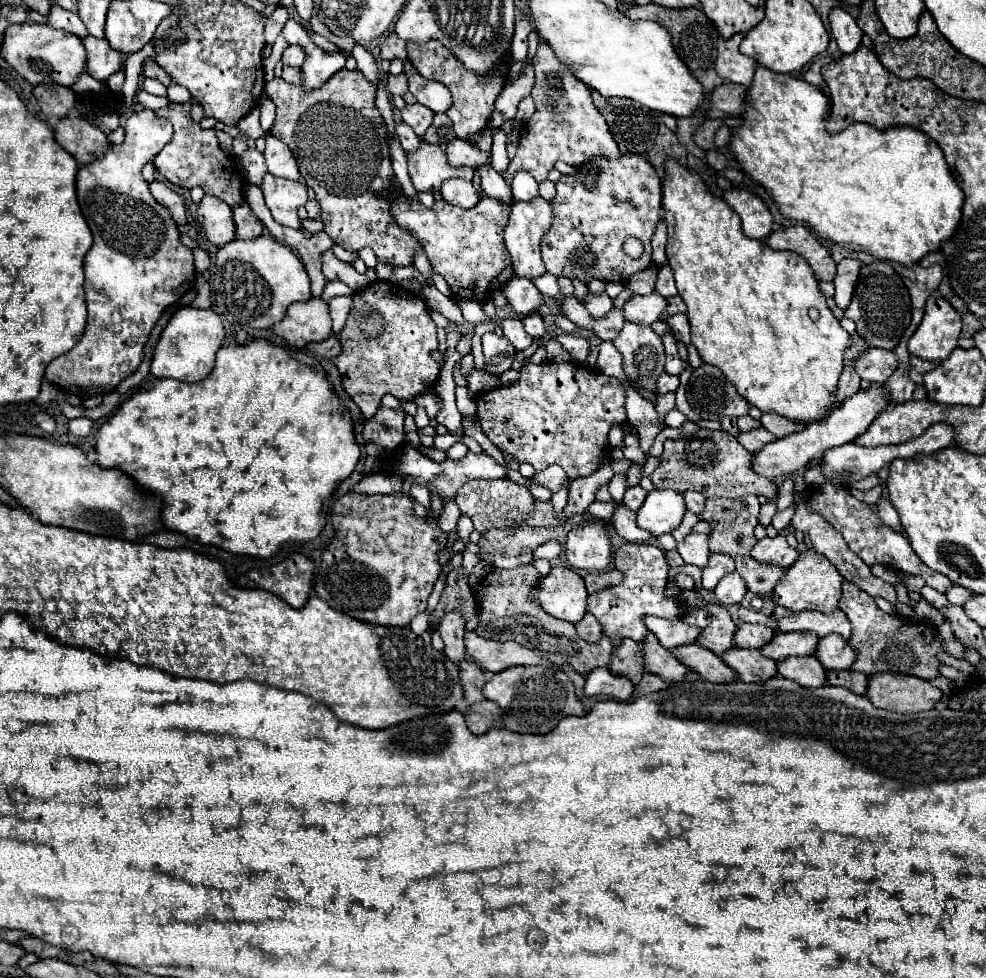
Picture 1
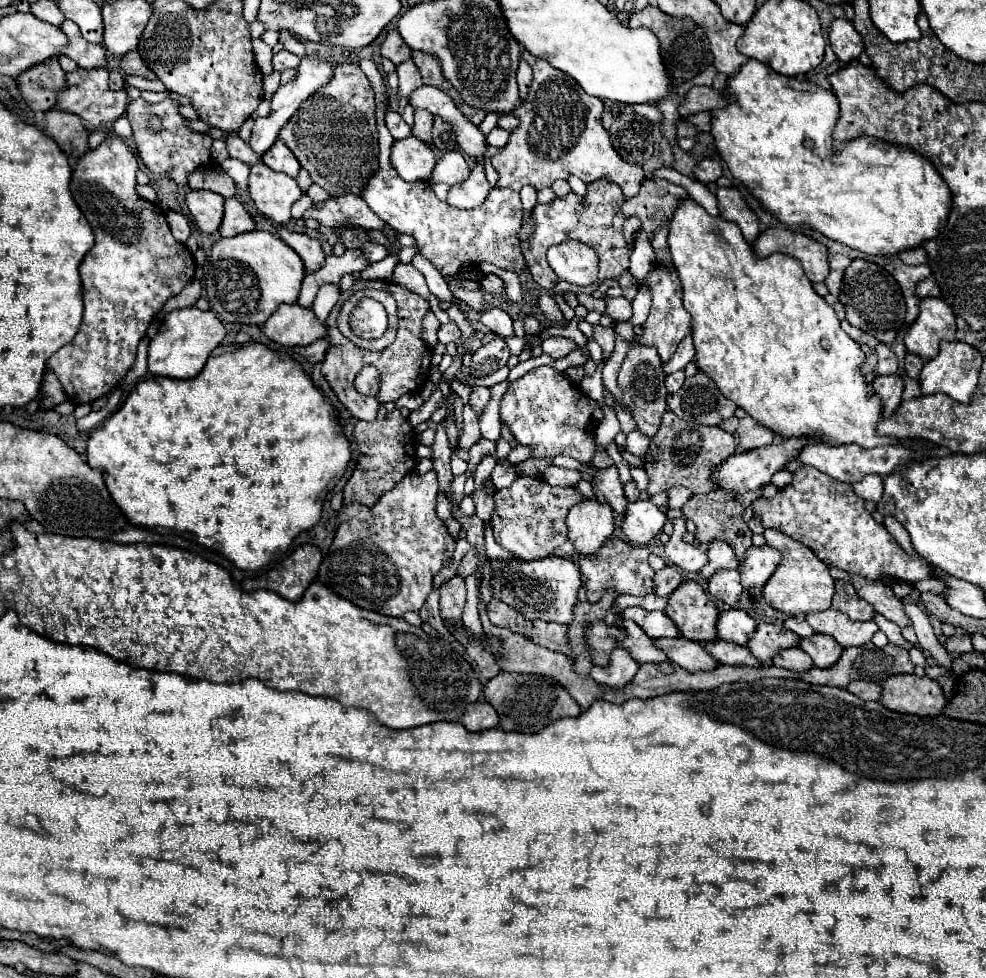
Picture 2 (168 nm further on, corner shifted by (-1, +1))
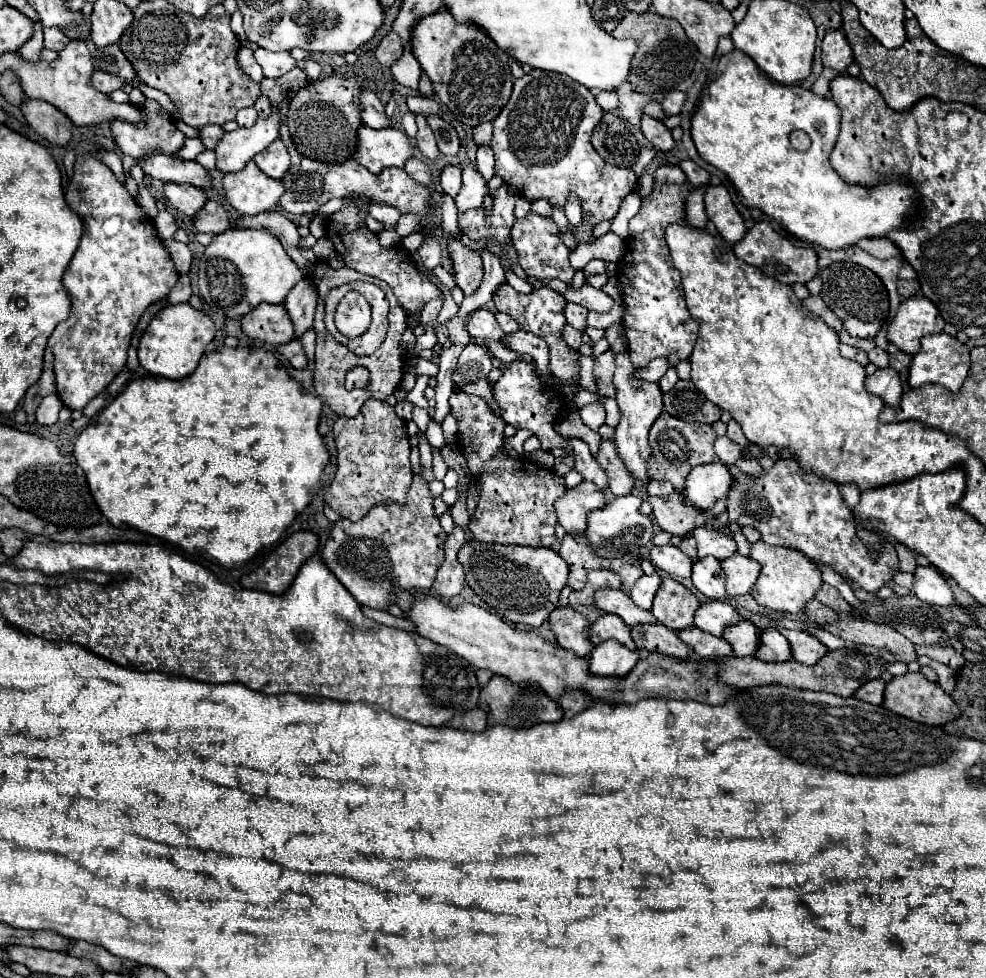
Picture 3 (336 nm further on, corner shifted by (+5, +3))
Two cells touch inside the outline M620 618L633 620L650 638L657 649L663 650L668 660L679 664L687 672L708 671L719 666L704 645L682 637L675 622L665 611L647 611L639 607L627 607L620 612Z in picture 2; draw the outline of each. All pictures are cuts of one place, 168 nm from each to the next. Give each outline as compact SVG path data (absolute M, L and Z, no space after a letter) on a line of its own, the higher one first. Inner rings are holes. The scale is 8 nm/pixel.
M627 607L620 612L620 618L633 620L646 634L658 638L680 638L682 634L675 622L665 614L665 611L647 611L639 607Z
M685 637L658 638L654 640L657 649L663 650L668 660L679 664L687 672L708 671L719 666L704 645Z

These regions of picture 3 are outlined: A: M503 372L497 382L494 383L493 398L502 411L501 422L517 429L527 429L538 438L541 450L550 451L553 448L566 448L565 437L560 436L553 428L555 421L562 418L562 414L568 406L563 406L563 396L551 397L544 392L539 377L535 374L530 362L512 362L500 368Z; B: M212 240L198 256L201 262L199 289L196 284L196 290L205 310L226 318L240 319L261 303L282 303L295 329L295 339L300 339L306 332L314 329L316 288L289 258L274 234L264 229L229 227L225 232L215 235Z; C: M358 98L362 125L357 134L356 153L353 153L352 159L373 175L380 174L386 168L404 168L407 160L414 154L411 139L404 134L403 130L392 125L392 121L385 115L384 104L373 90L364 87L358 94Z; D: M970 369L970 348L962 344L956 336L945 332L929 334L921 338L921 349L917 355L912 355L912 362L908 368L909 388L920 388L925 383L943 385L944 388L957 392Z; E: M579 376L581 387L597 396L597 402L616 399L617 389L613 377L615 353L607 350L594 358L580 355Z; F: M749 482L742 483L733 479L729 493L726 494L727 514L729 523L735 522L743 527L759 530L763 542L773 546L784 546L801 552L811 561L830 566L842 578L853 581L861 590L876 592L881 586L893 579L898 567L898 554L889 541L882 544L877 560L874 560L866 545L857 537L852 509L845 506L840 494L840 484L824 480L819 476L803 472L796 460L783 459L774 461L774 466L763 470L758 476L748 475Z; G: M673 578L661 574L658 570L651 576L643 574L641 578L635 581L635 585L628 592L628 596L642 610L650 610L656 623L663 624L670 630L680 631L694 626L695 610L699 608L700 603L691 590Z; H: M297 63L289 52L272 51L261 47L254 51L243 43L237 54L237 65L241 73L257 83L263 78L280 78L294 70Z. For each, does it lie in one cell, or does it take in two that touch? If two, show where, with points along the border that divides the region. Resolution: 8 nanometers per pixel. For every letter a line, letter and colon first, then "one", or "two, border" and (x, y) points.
A: one
B: two, border (304, 277), (286, 294), (282, 302)
C: two, border (362, 125), (376, 128), (392, 126)
D: one
E: two, border (595, 358), (593, 360), (592, 375), (596, 391), (605, 399)
F: one
G: two, border (663, 575), (653, 596), (651, 610)
H: two, border (253, 50), (253, 58), (261, 68), (264, 77)

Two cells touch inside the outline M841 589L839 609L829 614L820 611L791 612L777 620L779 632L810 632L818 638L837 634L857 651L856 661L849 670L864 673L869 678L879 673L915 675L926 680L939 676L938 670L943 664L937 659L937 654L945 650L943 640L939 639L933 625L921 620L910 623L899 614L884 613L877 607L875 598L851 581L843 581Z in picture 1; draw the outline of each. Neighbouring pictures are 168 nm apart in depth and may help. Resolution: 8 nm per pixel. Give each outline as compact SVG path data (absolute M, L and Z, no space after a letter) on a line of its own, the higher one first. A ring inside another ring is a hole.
M843 581L841 589L838 607L851 623L849 644L857 651L856 661L850 666L850 671L864 673L869 678L879 673L915 675L926 680L939 676L938 670L943 664L937 659L937 654L945 650L943 640L939 639L933 625L921 620L910 623L909 619L899 614L884 613L877 607L875 598L851 581Z
M841 609L824 614L820 611L791 612L777 620L779 632L810 632L818 638L837 634L849 642L852 626Z

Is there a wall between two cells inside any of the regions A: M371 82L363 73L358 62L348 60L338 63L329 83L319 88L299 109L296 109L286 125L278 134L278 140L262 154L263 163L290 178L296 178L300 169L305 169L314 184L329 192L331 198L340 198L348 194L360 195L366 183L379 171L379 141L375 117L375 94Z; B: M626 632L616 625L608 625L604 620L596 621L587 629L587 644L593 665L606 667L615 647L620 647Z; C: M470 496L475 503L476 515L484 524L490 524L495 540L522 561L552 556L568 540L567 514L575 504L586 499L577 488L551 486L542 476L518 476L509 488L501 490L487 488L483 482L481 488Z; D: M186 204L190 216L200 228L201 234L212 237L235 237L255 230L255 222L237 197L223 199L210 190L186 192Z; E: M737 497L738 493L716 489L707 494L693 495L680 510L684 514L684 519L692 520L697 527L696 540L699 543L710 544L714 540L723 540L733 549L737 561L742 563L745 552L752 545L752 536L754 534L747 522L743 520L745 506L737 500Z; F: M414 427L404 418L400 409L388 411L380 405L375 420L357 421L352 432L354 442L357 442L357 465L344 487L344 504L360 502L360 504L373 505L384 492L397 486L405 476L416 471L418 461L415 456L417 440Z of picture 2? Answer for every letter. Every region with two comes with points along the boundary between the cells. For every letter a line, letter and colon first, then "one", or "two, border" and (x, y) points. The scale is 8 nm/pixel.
A: two, border (278, 140), (293, 154), (301, 168)
B: one
C: two, border (496, 490), (493, 496), (494, 505), (489, 520), (490, 523)
D: two, border (225, 199), (223, 202), (222, 219), (217, 231), (218, 235)
E: one
F: one

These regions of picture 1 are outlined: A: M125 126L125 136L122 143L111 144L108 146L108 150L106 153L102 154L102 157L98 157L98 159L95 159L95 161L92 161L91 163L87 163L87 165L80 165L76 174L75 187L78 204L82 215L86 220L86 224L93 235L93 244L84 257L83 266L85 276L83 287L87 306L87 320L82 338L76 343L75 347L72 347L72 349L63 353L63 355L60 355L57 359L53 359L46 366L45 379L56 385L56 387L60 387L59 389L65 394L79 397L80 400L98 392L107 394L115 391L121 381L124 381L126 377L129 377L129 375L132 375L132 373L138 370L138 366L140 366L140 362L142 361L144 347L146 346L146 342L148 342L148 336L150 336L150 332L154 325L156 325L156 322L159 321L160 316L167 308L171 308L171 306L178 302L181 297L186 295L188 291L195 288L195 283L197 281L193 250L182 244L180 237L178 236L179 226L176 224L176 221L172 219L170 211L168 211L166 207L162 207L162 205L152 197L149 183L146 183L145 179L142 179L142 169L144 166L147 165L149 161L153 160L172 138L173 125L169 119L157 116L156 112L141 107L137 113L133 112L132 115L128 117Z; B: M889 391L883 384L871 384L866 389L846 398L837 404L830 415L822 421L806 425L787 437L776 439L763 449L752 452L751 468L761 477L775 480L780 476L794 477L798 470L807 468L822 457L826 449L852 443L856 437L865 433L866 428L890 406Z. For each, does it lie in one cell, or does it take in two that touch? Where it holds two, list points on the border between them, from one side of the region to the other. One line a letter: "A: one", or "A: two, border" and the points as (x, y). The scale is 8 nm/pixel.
A: one
B: one

